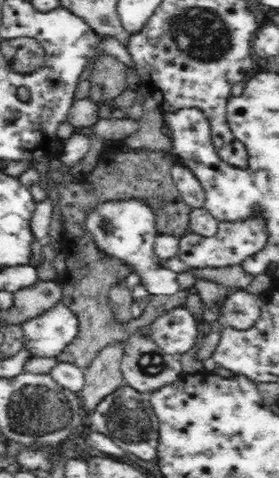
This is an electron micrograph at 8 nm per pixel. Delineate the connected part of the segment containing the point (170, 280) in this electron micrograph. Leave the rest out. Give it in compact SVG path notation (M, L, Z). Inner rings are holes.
M128 199L102 204L90 216L86 227L106 253L132 266L133 272L140 276L142 285L149 294L170 296L180 292L181 285L178 284L177 274L162 267L159 263L161 259L155 255L153 246L158 235L155 214L145 203L138 199ZM104 226L108 226L108 230L104 230Z

